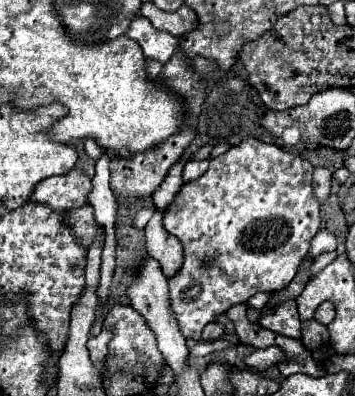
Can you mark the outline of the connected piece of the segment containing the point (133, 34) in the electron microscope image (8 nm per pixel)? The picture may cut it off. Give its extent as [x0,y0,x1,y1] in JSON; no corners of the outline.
[128,16,178,64]

